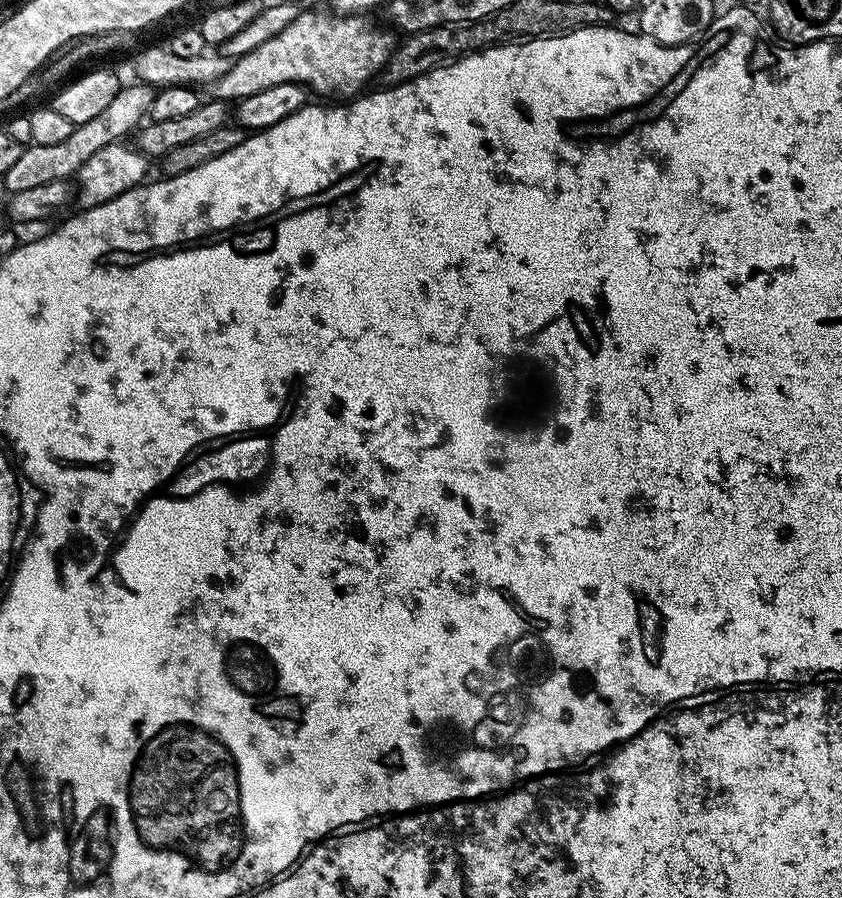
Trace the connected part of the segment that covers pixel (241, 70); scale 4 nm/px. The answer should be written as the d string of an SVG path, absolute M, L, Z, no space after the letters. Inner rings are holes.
M302 10L282 34L250 50L250 54L231 61L226 74L211 83L211 95L225 102L239 102L250 94L258 94L258 90L294 82L304 85L315 95L317 92L320 96L340 96L336 98L359 97L369 87L367 84L383 73L384 65L392 56L394 39L386 29L367 24L363 15L332 16Z

